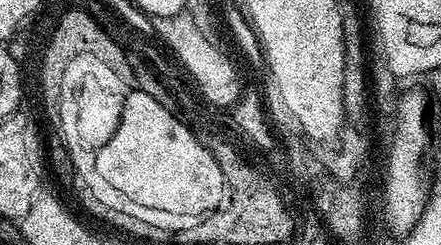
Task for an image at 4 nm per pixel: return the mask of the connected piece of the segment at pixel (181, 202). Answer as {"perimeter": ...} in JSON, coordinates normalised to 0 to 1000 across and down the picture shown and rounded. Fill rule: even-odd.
{"perimeter":[[[304,359],[304,400],[286,416],[277,531],[259,547],[259,580],[222,629],[222,661],[195,710],[204,710],[204,743],[213,743],[213,710],[231,710],[249,759],[268,759],[277,792],[295,792],[304,824],[395,857],[395,873],[449,873],[449,857],[467,857],[467,841],[485,841],[503,808],[503,710],[476,661],[481,624],[478,600],[370,424]]]}

